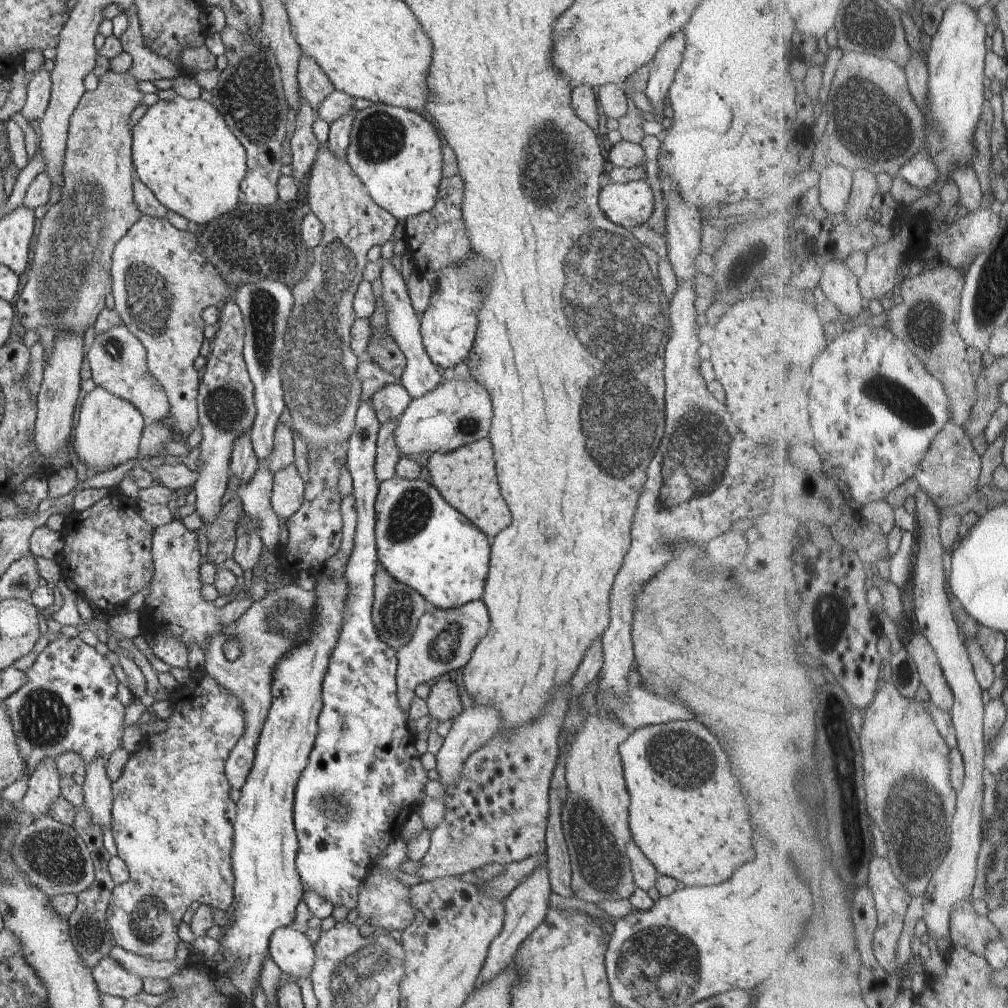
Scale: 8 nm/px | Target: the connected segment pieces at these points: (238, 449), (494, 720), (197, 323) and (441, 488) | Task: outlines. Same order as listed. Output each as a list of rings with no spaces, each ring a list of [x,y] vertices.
[[[249,430],[241,433],[232,442],[230,454],[229,474],[235,474],[239,478],[238,484],[246,483],[255,472],[257,459],[253,452]]]
[[[473,705],[464,712],[461,711],[454,718],[454,721],[447,735],[444,737],[439,751],[435,754],[437,780],[444,786],[444,790],[456,783],[467,757],[473,751],[479,750],[486,742],[489,742],[497,734],[500,724],[498,710],[489,705]]]
[[[141,215],[114,244],[110,254],[113,310],[129,332],[143,345],[146,367],[165,391],[170,429],[185,439],[198,424],[196,396],[200,372],[193,367],[203,340],[202,310],[227,302],[224,276],[207,262],[195,242],[195,234],[173,228],[166,218]]]
[[[488,438],[466,444],[445,454],[434,452],[429,456],[426,467],[430,484],[437,489],[441,498],[465,516],[489,541],[509,524],[509,512],[498,489]]]

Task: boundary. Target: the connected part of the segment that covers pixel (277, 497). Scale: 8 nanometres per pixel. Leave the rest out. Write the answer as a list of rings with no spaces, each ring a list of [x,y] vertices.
[[[293,463],[272,474],[270,504],[279,518],[286,520],[299,508],[303,493],[304,482]]]

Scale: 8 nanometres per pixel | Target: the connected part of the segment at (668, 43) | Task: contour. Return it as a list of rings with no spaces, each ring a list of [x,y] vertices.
[[[681,28],[672,32],[672,35],[669,35],[665,42],[659,45],[651,60],[649,76],[643,92],[651,103],[651,112],[657,116],[657,120],[663,118],[663,98],[673,80],[675,69],[681,62],[681,50],[683,50],[684,44],[685,37],[683,28]]]

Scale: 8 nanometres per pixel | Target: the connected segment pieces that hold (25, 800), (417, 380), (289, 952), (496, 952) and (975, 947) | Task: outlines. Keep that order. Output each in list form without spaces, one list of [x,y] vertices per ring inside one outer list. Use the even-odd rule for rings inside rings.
[[[43,759],[27,777],[27,792],[18,804],[29,820],[48,814],[49,807],[60,796],[55,759]]]
[[[381,257],[379,259],[381,261],[380,280],[386,328],[388,335],[395,341],[406,358],[406,365],[401,372],[399,383],[410,398],[414,399],[433,390],[443,379],[440,376],[441,371],[431,362],[425,352],[420,335],[420,320],[417,319],[410,305],[410,298],[406,291],[406,284],[401,279],[401,273],[389,261]]]
[[[291,925],[273,930],[267,952],[277,968],[297,979],[309,976],[315,962],[313,944]]]
[[[545,863],[535,867],[514,889],[504,898],[504,917],[501,932],[490,942],[484,963],[474,982],[474,988],[478,989],[491,979],[496,977],[510,964],[513,964],[514,956],[522,942],[535,930],[544,919],[548,909],[548,896],[551,893],[547,880]]]
[[[959,901],[952,914],[952,936],[955,947],[967,947],[975,954],[985,956],[988,944],[1003,938],[997,925],[986,916],[979,916],[973,902]]]

